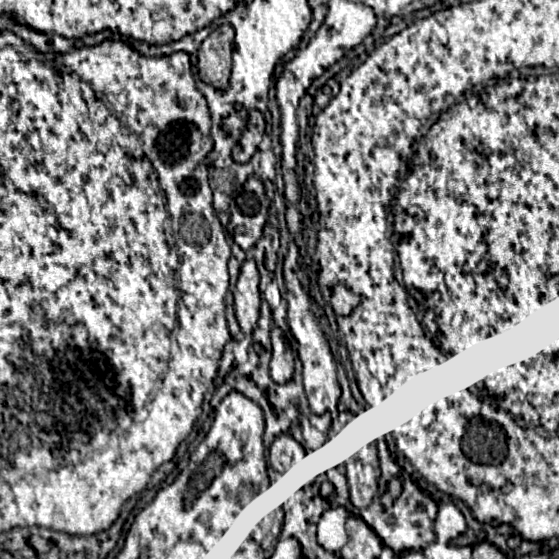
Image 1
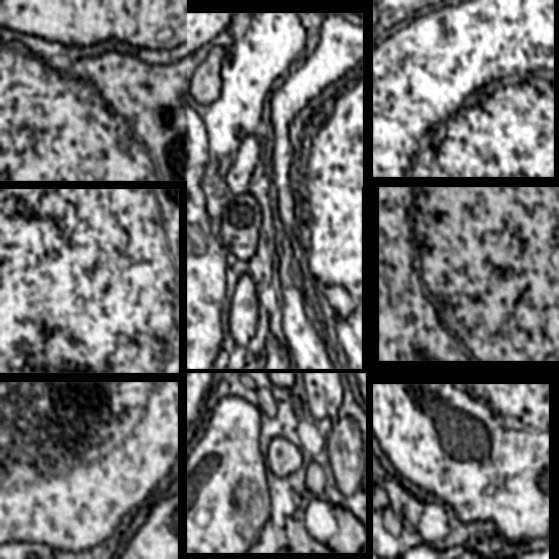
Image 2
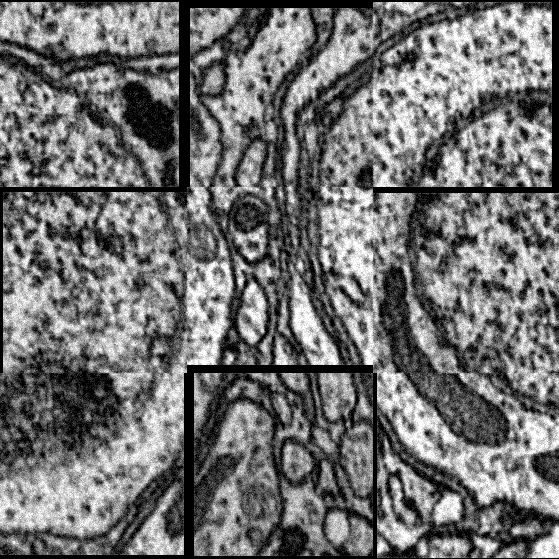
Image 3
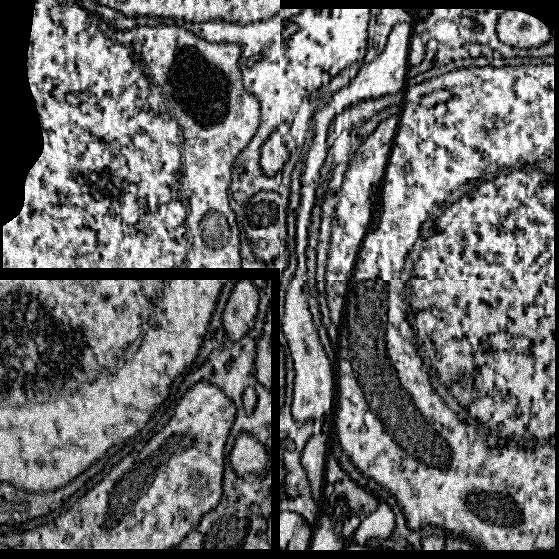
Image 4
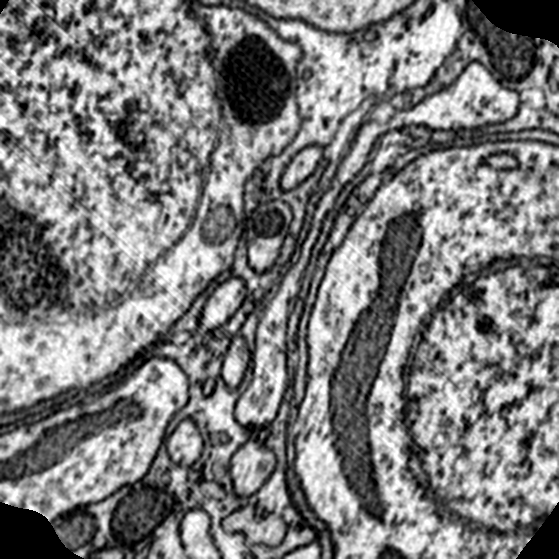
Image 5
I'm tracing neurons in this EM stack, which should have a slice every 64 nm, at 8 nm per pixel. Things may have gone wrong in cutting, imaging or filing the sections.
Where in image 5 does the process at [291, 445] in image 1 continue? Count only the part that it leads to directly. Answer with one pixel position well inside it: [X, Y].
[185, 446]

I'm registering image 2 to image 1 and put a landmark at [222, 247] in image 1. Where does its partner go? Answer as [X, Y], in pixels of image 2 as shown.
[220, 254]

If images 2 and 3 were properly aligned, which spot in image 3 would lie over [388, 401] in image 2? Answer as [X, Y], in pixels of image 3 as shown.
[402, 389]

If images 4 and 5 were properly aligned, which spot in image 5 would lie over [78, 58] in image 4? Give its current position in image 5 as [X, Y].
[156, 11]

